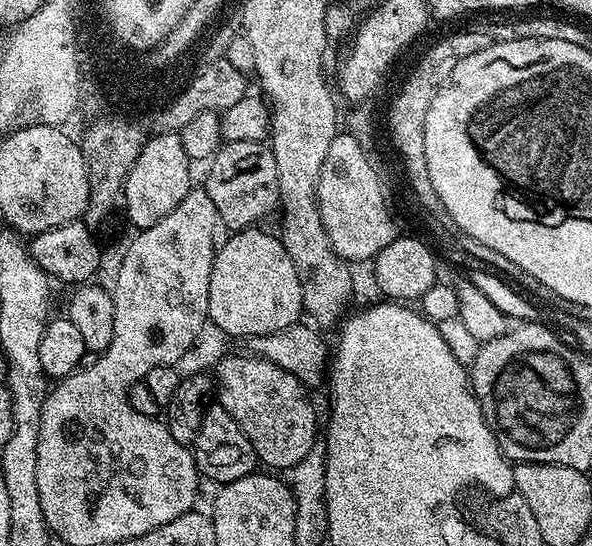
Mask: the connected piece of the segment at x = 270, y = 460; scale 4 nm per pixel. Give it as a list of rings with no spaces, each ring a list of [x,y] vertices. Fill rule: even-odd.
[[[227,355],[217,366],[217,403],[237,419],[237,427],[245,431],[249,443],[253,443],[253,451],[260,462],[263,461],[268,470],[284,469],[290,471],[305,455],[309,454],[310,448],[317,438],[315,424],[317,418],[314,407],[311,406],[311,399],[308,390],[289,371],[265,360],[263,357],[244,355],[245,357],[232,357]]]

